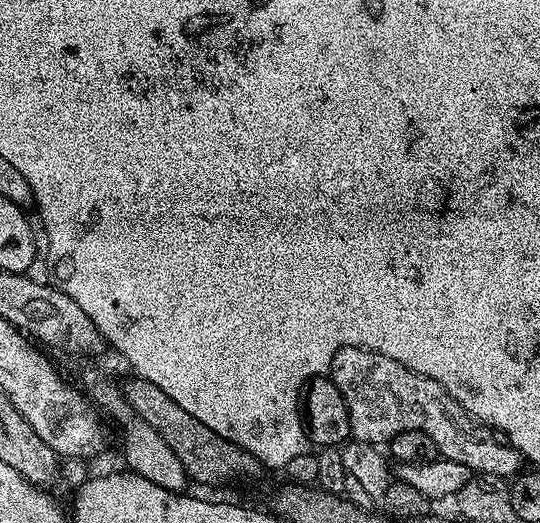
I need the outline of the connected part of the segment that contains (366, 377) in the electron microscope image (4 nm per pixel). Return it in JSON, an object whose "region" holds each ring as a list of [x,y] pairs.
{"region":[[[349,345],[336,351],[330,364],[328,376],[331,381],[336,383],[336,391],[340,391],[340,395],[344,395],[353,440],[366,441],[378,447],[383,443],[390,442],[396,435],[400,435],[400,431],[424,431],[424,435],[428,435],[428,439],[432,439],[432,443],[436,443],[439,458],[464,463],[465,467],[470,468],[474,475],[487,473],[510,479],[523,468],[522,454],[505,440],[495,436],[487,426],[475,421],[473,417],[469,417],[464,411],[464,407],[460,407],[458,398],[450,396],[450,391],[444,388],[442,382],[428,379],[424,375],[404,367],[404,363],[396,363],[396,359],[388,359],[388,355],[380,355],[374,350],[360,345]]]}

